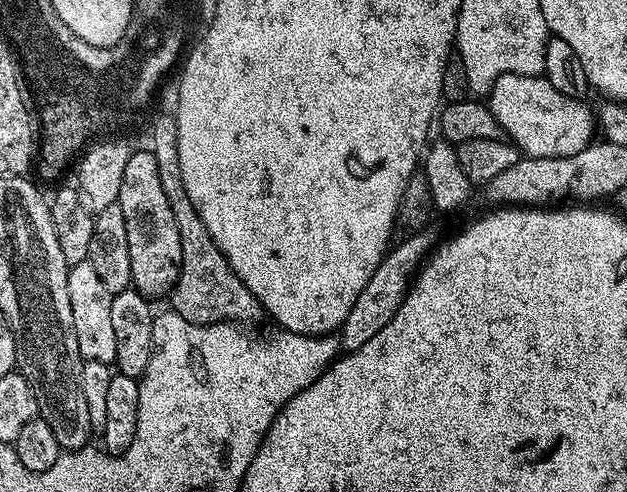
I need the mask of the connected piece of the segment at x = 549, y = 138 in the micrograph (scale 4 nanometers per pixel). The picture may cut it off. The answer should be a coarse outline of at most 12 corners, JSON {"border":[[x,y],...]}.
{"border":[[501,75],[493,119],[520,154],[577,155],[597,117],[542,75]]}

